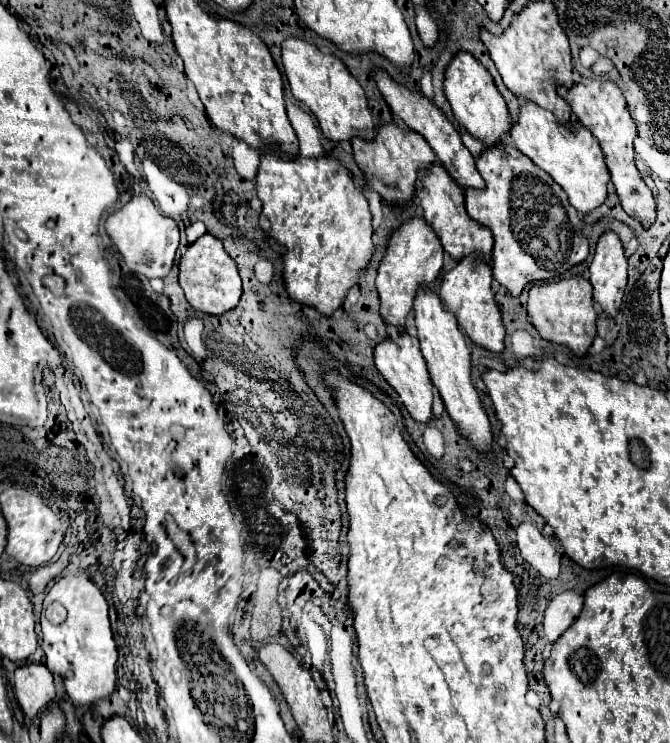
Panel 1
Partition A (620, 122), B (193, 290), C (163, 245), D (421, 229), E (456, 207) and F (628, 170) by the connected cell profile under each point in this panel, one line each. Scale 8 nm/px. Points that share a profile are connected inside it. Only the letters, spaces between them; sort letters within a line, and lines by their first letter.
A F
B
C
D
E

